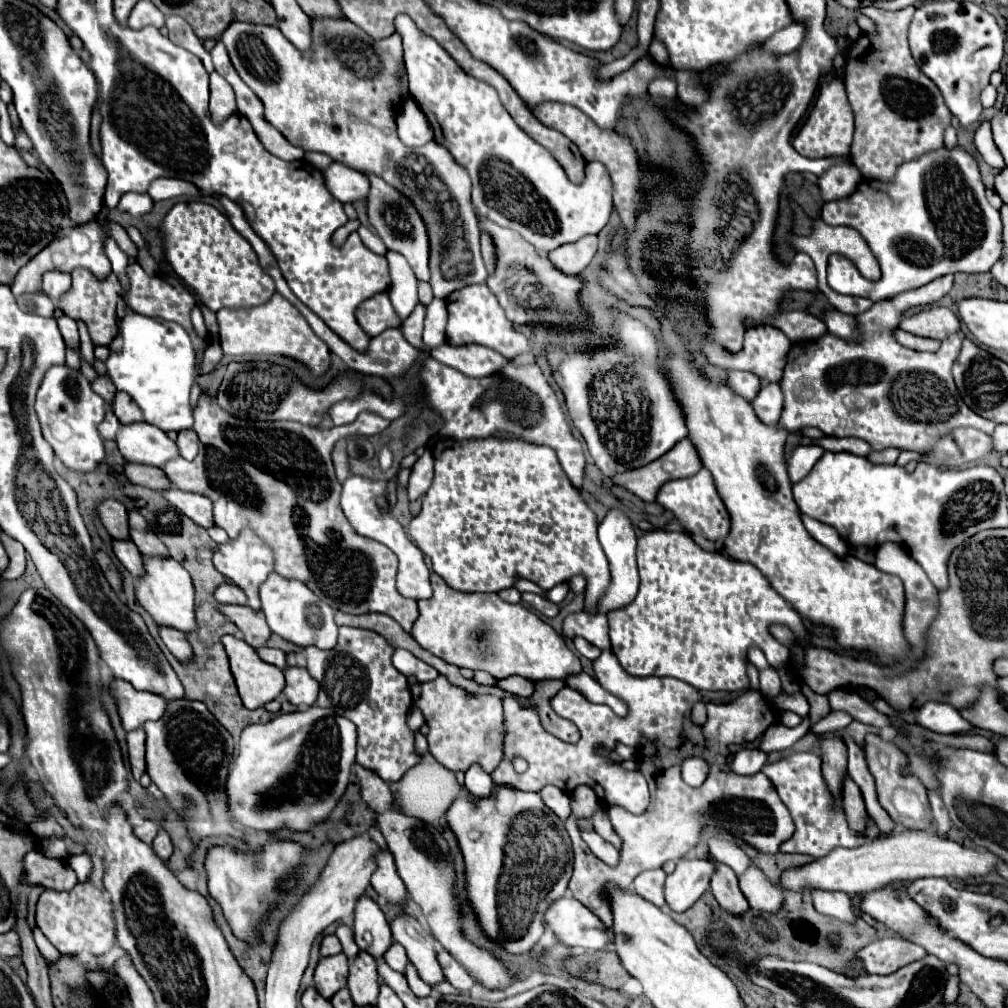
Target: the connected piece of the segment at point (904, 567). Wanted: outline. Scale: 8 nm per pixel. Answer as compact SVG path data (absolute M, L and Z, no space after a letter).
M886 542L876 550L876 562L874 566L878 570L890 572L900 576L900 580L904 582L904 594L906 594L906 604L904 604L904 618L902 618L902 632L908 644L912 644L912 652L918 656L924 650L926 644L926 630L928 624L934 620L936 616L936 604L938 604L938 590L934 588L934 584L928 580L926 572L910 558L910 554L906 552L906 548L902 548L900 544L894 542Z

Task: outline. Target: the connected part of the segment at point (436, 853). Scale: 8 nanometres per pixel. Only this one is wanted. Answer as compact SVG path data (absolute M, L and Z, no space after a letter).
M354 766L354 772L360 782L360 796L370 806L370 810L376 812L376 824L386 838L388 850L394 854L398 876L402 878L410 898L422 908L422 914L428 920L428 926L436 940L486 988L498 990L506 988L510 984L510 972L506 970L504 962L500 962L494 954L476 948L472 942L468 942L460 934L460 918L458 918L458 900L452 894L454 884L454 868L448 858L448 842L440 836L440 832L434 826L424 826L424 822L410 818L398 810L394 810L394 796L390 792L390 786L380 780L374 772L368 772L366 768Z

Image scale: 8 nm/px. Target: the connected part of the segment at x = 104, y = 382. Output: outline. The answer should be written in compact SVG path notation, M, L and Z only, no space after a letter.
M98 376L96 380L92 380L92 388L96 394L100 394L106 402L112 402L112 396L116 394L116 388L112 384L112 380L108 380L108 376Z

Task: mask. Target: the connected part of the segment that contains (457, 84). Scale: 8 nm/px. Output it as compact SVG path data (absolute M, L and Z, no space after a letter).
M400 14L400 16L396 18L396 28L398 28L398 34L402 36L402 42L404 42L404 60L406 60L408 82L410 82L410 96L412 96L414 102L420 106L420 110L426 114L426 118L428 118L428 122L430 122L430 126L432 126L432 130L434 130L434 140L436 140L438 144L446 146L446 148L452 152L452 156L456 158L456 162L462 164L462 166L468 170L470 180L472 180L472 204L474 204L474 208L476 208L478 214L486 216L488 220L492 220L492 222L496 222L496 224L500 224L500 226L504 226L504 228L510 228L510 230L520 232L538 252L544 255L547 255L549 251L558 246L562 246L562 244L576 242L576 240L580 240L580 238L586 236L586 234L598 234L598 232L608 224L608 218L610 218L610 212L612 212L612 182L608 180L608 172L606 172L606 168L604 168L600 162L590 162L590 164L586 166L586 178L584 178L584 182L582 182L582 184L572 184L572 182L568 180L564 168L556 162L556 158L554 158L544 146L540 146L538 142L534 142L524 130L520 130L520 126L512 120L512 116L502 108L500 98L496 96L496 90L494 90L490 84L468 76L468 74L448 56L448 52L444 52L444 48L440 48L432 38L424 36L408 16Z

